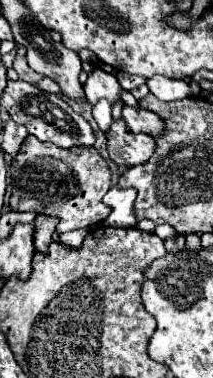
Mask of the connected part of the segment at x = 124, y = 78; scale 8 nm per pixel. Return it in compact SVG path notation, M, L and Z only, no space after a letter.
M121 71L116 74L116 78L118 79L122 88L127 91L131 91L132 89L145 84L147 81L147 79L143 76L132 75Z

